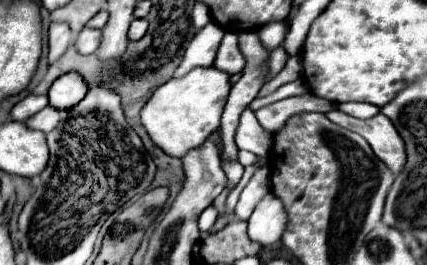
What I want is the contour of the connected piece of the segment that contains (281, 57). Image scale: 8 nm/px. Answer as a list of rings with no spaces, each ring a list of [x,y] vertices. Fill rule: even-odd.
[[[277,47],[271,55],[269,55],[269,75],[265,77],[265,83],[267,81],[271,81],[283,67],[285,67],[285,63],[287,63],[287,53],[285,53],[285,49],[283,47]]]

